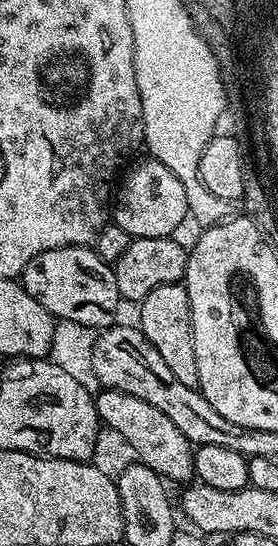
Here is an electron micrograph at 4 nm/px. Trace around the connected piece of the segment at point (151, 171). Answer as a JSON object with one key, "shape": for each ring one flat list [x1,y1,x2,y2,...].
{"shape":[[155,160,147,161,134,169,127,178,118,205,116,200,112,208,113,223,120,225,131,238,173,237,174,231,188,220,187,195,184,194,184,186,162,163]]}

